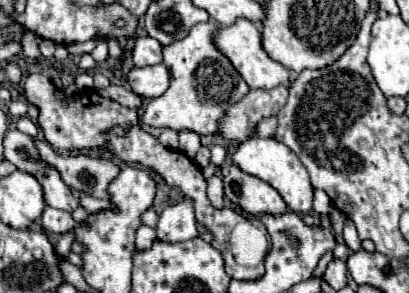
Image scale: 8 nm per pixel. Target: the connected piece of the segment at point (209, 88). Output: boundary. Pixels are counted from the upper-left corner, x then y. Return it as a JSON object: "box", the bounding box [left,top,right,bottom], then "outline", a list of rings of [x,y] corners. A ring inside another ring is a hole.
{"box":[139,20,249,136],"outline":[[[209,20],[205,24],[197,24],[187,34],[187,38],[163,48],[163,64],[171,72],[171,86],[161,98],[149,102],[149,108],[139,116],[141,124],[157,128],[173,128],[177,132],[193,130],[201,136],[217,132],[219,118],[225,114],[225,110],[233,102],[237,102],[243,94],[249,92],[247,82],[241,78],[237,70],[233,80],[233,64],[213,44],[217,30],[219,26]]]}

